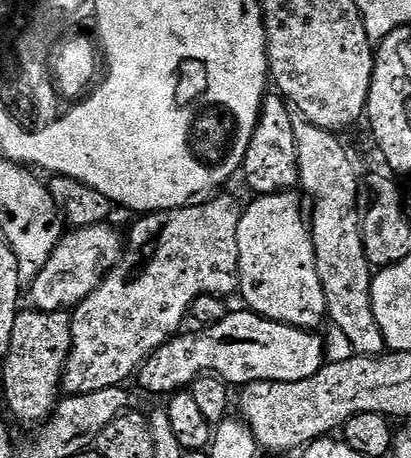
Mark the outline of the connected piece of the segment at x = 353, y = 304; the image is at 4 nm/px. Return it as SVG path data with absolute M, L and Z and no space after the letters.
M299 112L293 113L293 126L295 151L299 151L299 185L313 200L313 214L308 214L307 224L313 235L315 263L323 287L328 320L333 327L347 335L354 354L380 357L386 352L387 346L383 331L379 331L375 323L375 311L371 303L374 274L361 242L362 218L357 213L357 169L348 151L341 146L342 138L338 134L315 127L315 123Z

